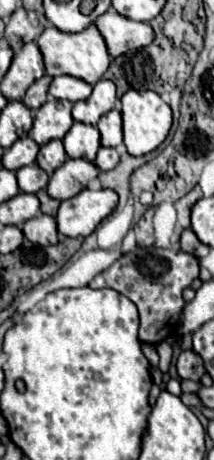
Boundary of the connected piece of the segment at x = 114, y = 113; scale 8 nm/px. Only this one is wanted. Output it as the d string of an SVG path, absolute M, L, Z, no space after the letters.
M112 109L98 121L100 143L102 147L118 147L122 145L122 117L118 109Z

